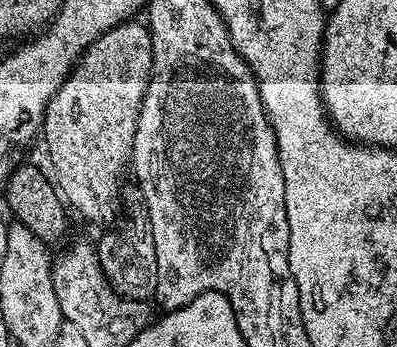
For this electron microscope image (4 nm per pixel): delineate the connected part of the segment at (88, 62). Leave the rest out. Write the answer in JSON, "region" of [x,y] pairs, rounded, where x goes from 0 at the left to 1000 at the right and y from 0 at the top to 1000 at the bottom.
{"region":[[[353,61],[302,66],[239,112],[184,193],[171,231],[151,248],[146,268],[136,268],[111,329],[106,412],[111,401],[121,458],[131,467],[136,524],[164,588],[232,643],[272,643],[292,620],[302,524],[312,516],[312,493],[317,504],[327,481],[358,280],[368,280],[383,207],[383,101],[360,63],[343,63]]]}

